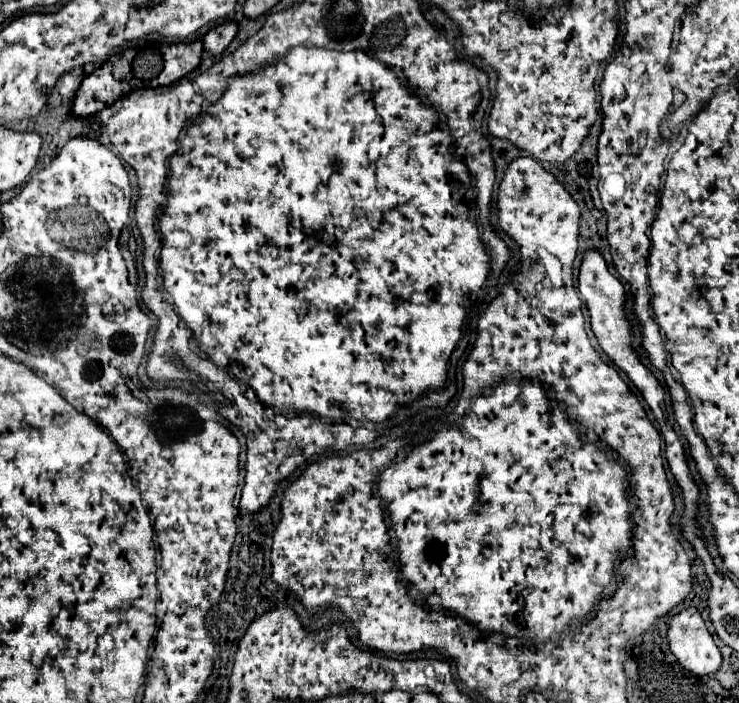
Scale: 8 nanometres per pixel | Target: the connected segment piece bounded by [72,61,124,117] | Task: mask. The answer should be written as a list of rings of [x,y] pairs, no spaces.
[[[106,61],[100,69],[96,69],[82,81],[74,99],[72,113],[76,117],[94,115],[104,107],[112,105],[122,95],[124,95],[124,81],[114,79],[112,61]]]

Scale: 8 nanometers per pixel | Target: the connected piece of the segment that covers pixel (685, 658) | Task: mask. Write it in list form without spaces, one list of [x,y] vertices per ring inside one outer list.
[[[696,607],[682,609],[668,621],[668,645],[682,667],[696,675],[710,675],[722,663],[720,649],[716,647],[702,615]]]

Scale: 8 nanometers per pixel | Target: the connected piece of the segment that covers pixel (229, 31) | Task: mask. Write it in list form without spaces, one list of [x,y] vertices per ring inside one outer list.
[[[226,21],[220,23],[216,27],[212,27],[206,35],[204,35],[204,51],[210,55],[220,55],[230,41],[234,39],[234,35],[238,33],[238,23],[236,21]]]

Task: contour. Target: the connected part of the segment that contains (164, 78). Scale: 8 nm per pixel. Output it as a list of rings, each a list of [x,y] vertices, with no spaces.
[[[202,41],[166,45],[166,47],[158,47],[158,51],[162,55],[164,67],[162,67],[160,75],[156,77],[156,87],[162,87],[162,85],[170,85],[170,83],[178,81],[182,75],[186,75],[188,71],[192,71],[200,65]]]

